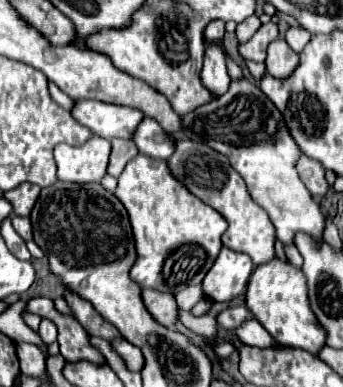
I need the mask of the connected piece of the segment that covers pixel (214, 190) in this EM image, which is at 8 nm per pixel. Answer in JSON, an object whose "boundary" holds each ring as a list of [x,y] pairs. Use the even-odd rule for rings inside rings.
{"boundary":[[[178,140],[176,152],[168,160],[172,174],[202,202],[218,210],[226,222],[228,230],[222,234],[222,244],[230,250],[244,252],[252,258],[256,266],[270,262],[274,254],[274,242],[276,242],[276,228],[268,214],[250,198],[250,192],[246,190],[246,182],[242,176],[230,166],[230,162],[212,150],[206,144],[192,142],[192,140]]]}

